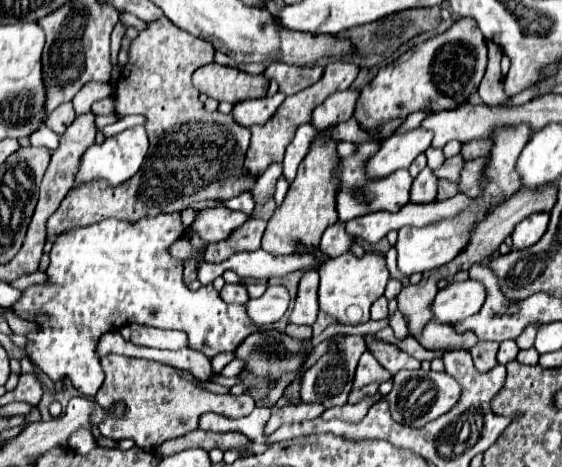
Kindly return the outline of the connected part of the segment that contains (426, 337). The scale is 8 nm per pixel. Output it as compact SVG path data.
M435 320L427 322L425 330L415 338L427 350L441 350L441 348L471 350L479 342L479 338L475 338L475 334L455 334L455 328L451 324L439 324Z

